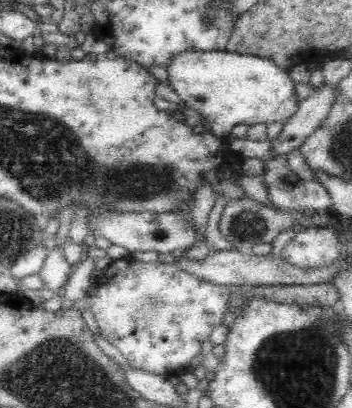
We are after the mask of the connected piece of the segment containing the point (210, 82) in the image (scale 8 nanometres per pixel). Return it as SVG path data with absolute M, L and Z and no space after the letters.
M185 51L167 65L169 84L192 115L204 119L215 136L227 136L232 127L288 122L297 112L295 85L288 69L271 59L231 51Z

